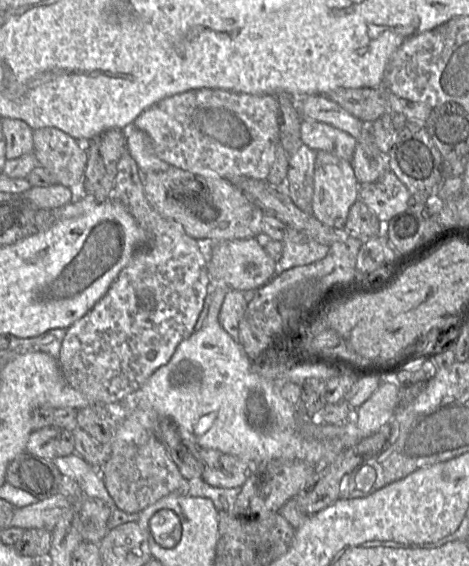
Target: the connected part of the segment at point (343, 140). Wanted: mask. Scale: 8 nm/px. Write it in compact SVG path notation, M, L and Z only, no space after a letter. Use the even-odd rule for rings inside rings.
M302 120L300 138L314 151L326 151L347 161L352 160L357 144L347 132L316 120Z

